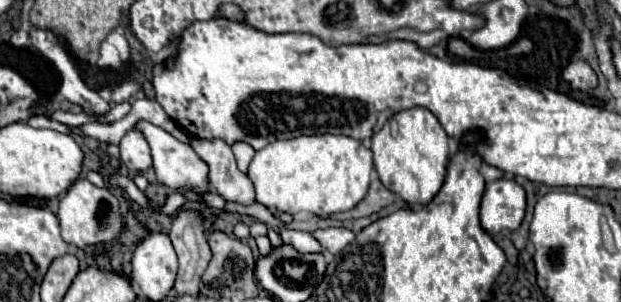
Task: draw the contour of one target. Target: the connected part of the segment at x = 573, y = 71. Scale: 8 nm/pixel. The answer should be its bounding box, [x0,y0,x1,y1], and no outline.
[562,60,598,90]

